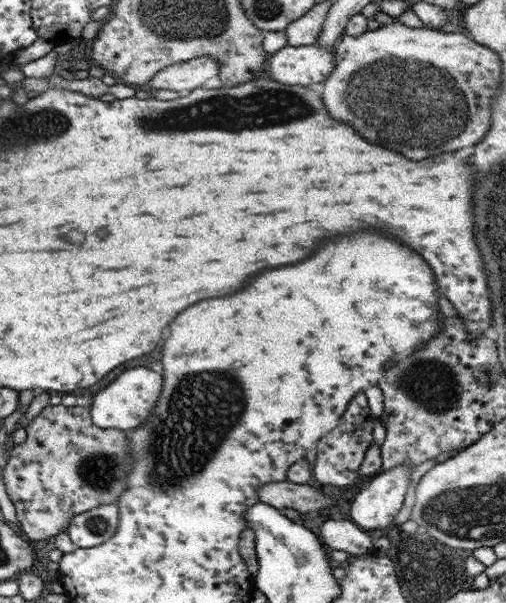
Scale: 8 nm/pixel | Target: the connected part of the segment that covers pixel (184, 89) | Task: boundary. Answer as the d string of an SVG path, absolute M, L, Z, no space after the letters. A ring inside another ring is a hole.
M206 56L172 64L154 74L154 78L150 78L147 84L153 91L170 89L186 94L193 89L202 88L203 83L217 75L220 75L220 63Z

